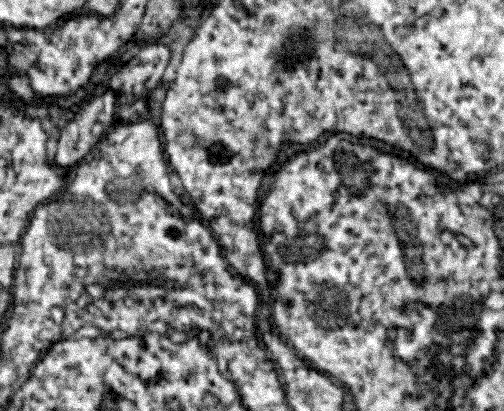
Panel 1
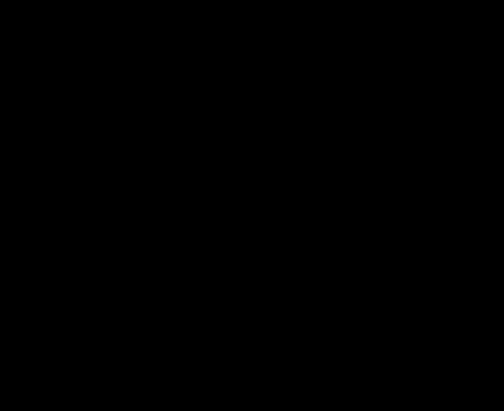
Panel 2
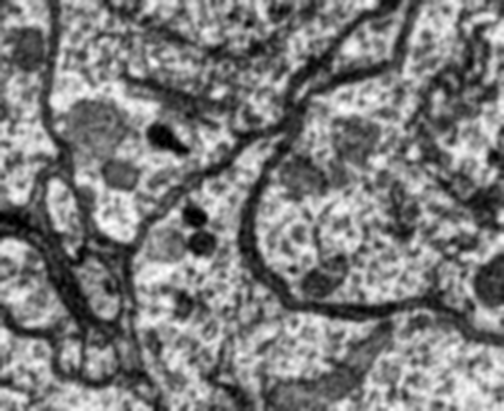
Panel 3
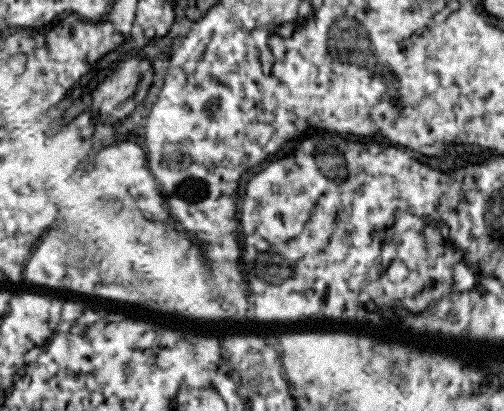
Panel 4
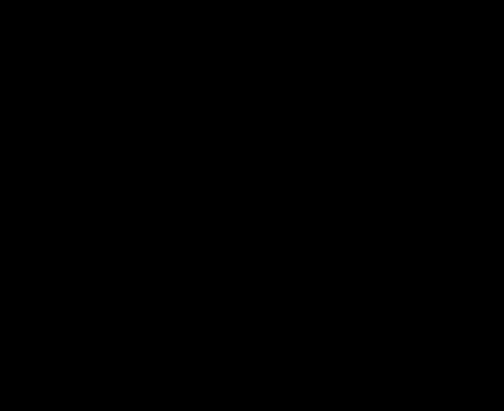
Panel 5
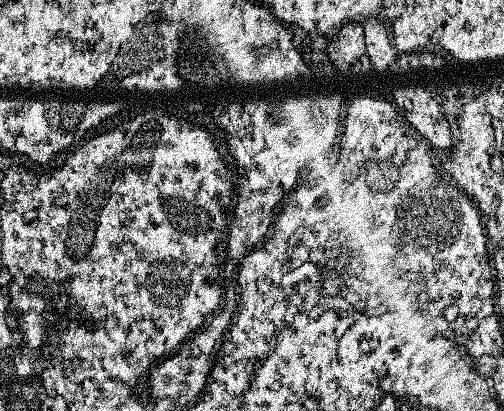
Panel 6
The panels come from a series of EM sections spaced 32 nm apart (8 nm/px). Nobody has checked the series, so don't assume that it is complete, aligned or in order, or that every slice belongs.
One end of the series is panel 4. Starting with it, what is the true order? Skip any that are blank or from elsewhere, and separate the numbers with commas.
4, 3, 1, 6

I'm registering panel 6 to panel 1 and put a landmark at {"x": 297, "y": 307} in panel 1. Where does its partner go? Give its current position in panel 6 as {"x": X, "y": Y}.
{"x": 199, "y": 283}

